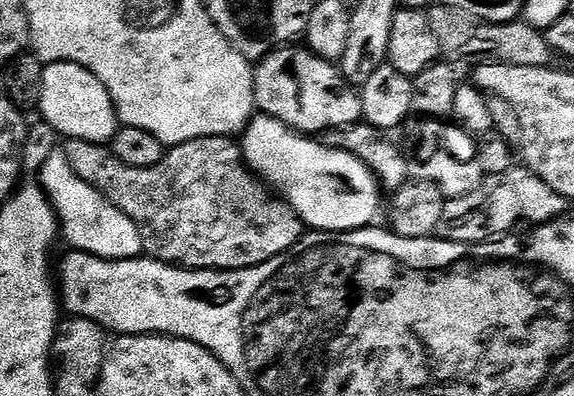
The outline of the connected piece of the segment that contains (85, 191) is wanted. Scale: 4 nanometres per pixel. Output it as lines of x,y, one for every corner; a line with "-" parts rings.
56,151
42,163
43,170
40,171
38,180
55,208
62,240
67,240
72,250
90,253
93,257
103,257
107,261
128,261
143,253
143,236
133,219
113,207
113,203
106,201
93,186
85,183
85,179
77,176
67,161
66,152

